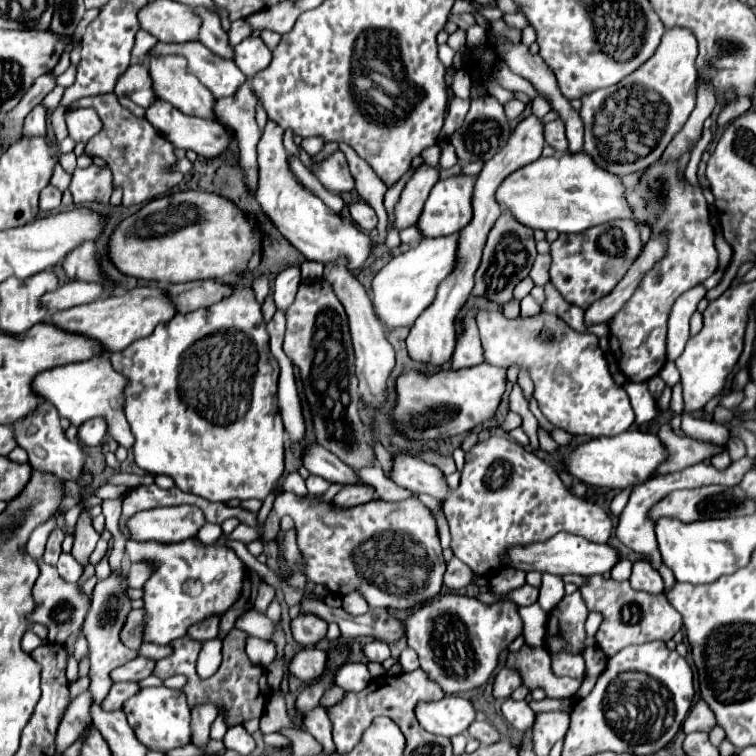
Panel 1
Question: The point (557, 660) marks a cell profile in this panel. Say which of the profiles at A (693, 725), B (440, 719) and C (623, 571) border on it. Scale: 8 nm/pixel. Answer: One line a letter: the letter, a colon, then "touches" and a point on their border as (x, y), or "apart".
A: apart
B: apart
C: apart

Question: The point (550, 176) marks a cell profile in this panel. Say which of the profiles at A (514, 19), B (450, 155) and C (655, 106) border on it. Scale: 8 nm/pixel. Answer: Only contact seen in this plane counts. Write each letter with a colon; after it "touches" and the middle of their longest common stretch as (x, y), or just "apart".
A: apart
B: apart
C: touches (601, 167)

